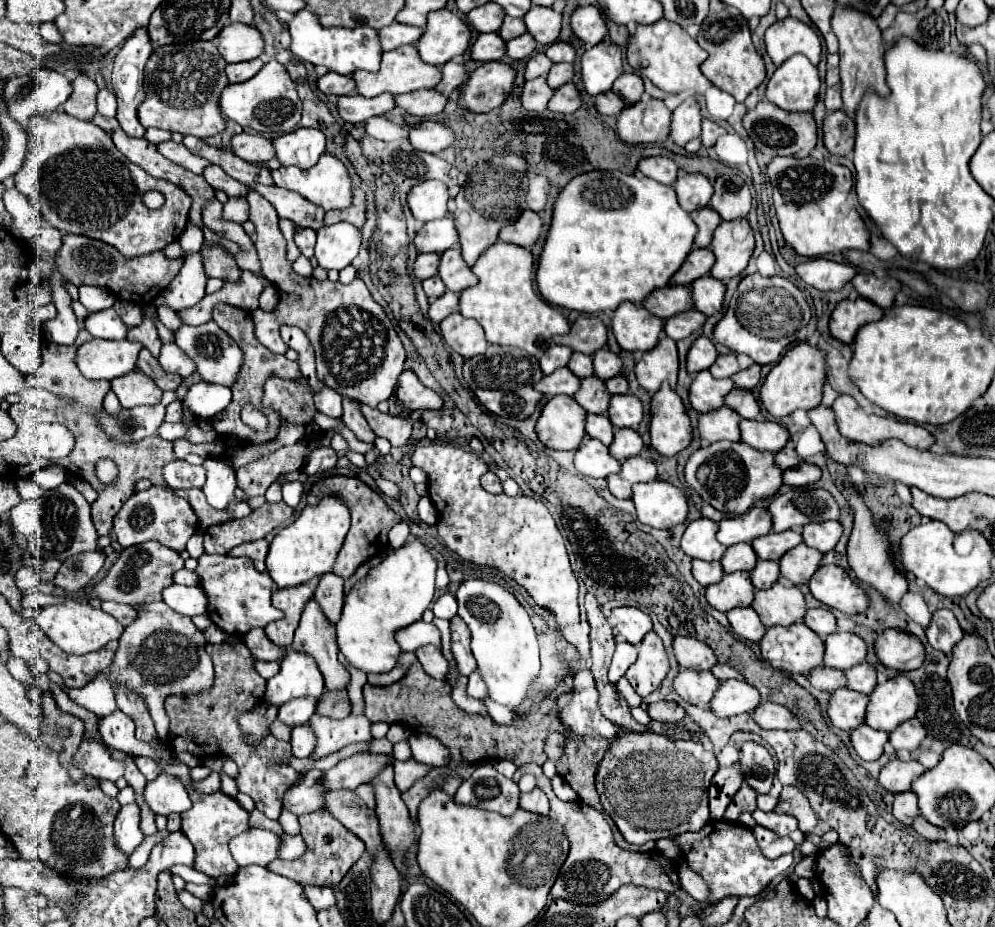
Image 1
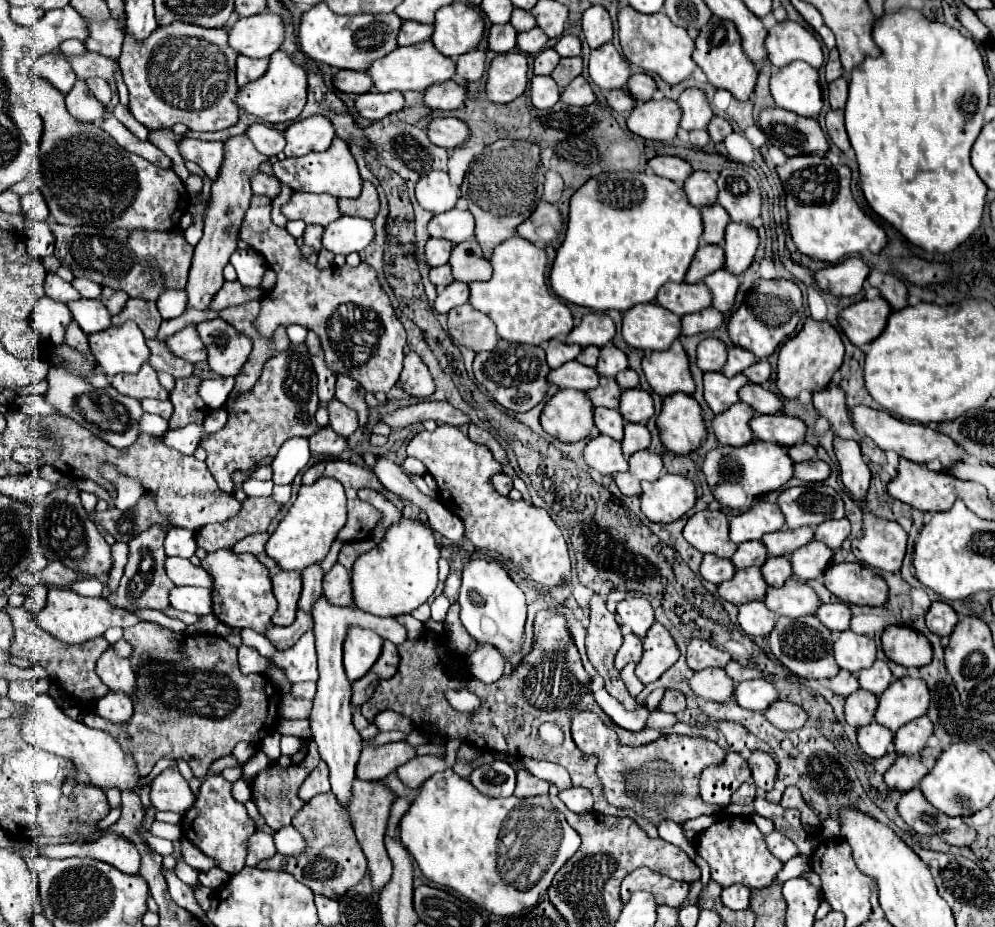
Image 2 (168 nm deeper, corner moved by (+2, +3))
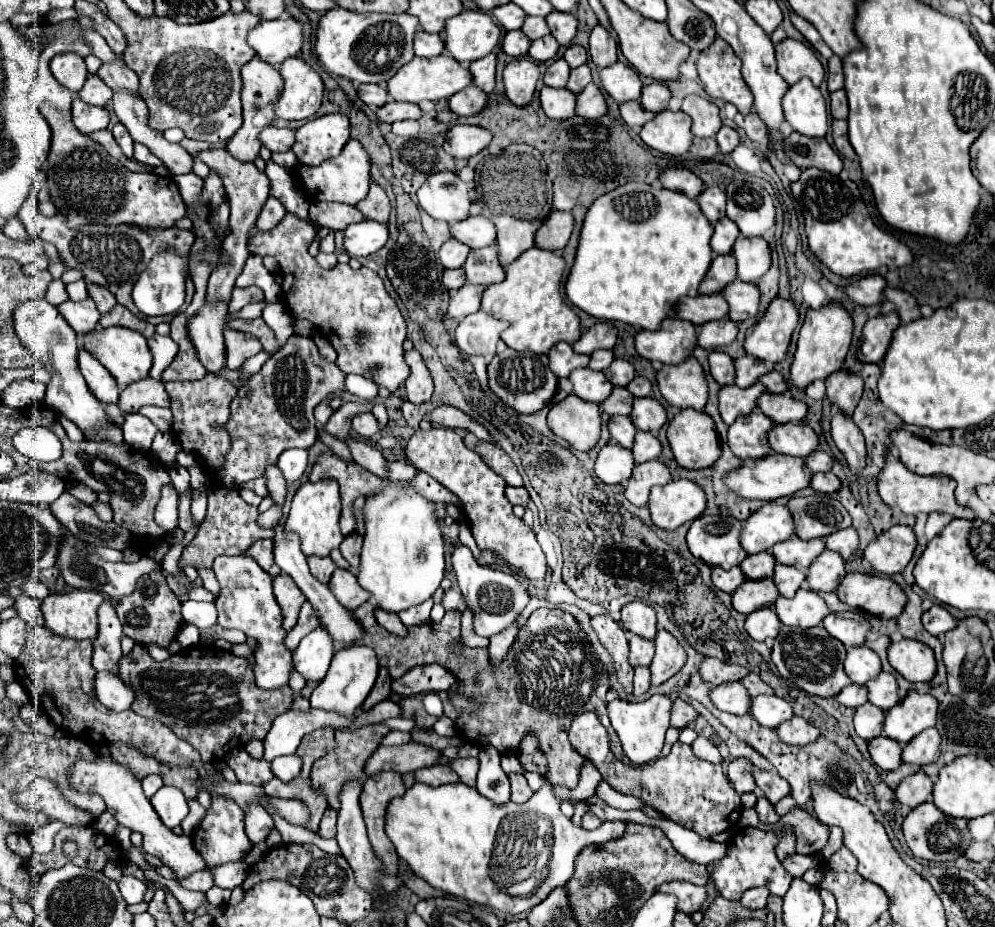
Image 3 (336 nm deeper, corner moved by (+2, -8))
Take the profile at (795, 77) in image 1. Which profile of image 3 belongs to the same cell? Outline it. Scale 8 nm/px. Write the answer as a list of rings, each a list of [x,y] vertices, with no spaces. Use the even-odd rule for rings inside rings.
[[[807,79],[791,85],[783,95],[783,113],[787,123],[807,137],[823,137],[827,133],[825,99],[819,87]]]

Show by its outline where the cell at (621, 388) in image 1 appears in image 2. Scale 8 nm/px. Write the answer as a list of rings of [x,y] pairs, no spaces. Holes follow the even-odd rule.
[[[627,368],[627,370],[623,370],[623,372],[617,374],[617,382],[619,382],[619,386],[623,386],[623,388],[637,388],[637,386],[639,386],[639,376],[637,376],[635,370]]]

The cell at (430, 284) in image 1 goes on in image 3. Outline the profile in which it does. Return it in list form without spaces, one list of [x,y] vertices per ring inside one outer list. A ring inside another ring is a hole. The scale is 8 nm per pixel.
[[[447,269],[443,273],[443,287],[449,291],[457,291],[461,285],[465,285],[465,273],[463,269]]]

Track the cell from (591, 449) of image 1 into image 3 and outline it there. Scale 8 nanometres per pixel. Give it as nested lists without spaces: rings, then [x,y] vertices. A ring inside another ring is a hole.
[[[611,441],[599,451],[599,457],[595,461],[595,475],[607,485],[625,483],[631,477],[633,465],[635,461],[631,451]]]

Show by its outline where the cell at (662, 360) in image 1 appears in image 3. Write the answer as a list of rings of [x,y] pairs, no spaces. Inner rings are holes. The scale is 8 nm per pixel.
[[[695,357],[679,365],[663,365],[657,371],[657,387],[669,405],[701,411],[707,403],[707,383]]]

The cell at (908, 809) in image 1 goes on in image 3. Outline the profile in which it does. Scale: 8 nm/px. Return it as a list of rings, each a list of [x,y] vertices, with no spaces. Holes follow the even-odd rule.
[[[923,803],[909,811],[909,815],[903,819],[903,835],[905,835],[905,841],[907,841],[909,849],[913,851],[913,855],[927,859],[927,861],[957,859],[965,853],[965,849],[969,847],[969,841],[971,841],[969,831],[967,831],[967,821],[943,815],[933,803]]]

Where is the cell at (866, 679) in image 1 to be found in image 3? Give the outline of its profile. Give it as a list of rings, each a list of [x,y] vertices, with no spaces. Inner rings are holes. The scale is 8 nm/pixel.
[[[879,673],[879,677],[875,677],[875,681],[869,681],[865,687],[869,701],[883,711],[889,711],[899,701],[897,681],[891,673]]]

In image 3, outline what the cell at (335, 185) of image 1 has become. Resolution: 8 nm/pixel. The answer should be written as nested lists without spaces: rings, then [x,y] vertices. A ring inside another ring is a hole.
[[[349,139],[347,145],[343,147],[339,157],[333,157],[331,161],[323,161],[317,167],[299,167],[297,169],[297,179],[301,181],[305,193],[313,201],[337,201],[345,205],[355,205],[363,197],[367,197],[369,191],[369,155],[361,147],[359,141]]]

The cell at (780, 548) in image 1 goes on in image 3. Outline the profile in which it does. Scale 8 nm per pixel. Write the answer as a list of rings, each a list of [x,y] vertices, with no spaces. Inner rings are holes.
[[[791,537],[791,539],[783,541],[783,543],[773,545],[771,553],[775,555],[777,563],[791,565],[791,567],[797,567],[801,571],[807,571],[811,561],[819,553],[823,553],[823,549],[825,549],[823,539],[819,539],[819,541],[803,541],[799,537]]]

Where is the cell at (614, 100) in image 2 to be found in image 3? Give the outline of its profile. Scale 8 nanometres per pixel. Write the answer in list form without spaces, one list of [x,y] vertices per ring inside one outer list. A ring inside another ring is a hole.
[[[627,101],[627,103],[621,103],[619,105],[619,113],[621,113],[621,119],[629,125],[629,127],[641,127],[645,125],[647,121],[651,121],[655,117],[655,113],[651,111],[645,111],[639,101]]]

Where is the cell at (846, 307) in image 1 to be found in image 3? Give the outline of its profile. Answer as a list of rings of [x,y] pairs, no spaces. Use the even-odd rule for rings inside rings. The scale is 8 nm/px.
[[[895,311],[869,319],[863,327],[863,339],[861,339],[861,347],[857,353],[859,361],[863,363],[881,361],[891,343],[891,335],[899,327],[899,323],[901,319],[897,317]]]

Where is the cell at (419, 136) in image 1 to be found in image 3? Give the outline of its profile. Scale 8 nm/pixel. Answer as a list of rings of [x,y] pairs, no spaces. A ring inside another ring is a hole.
[[[453,125],[445,135],[443,149],[455,159],[469,159],[483,151],[491,141],[491,133],[483,127]]]

